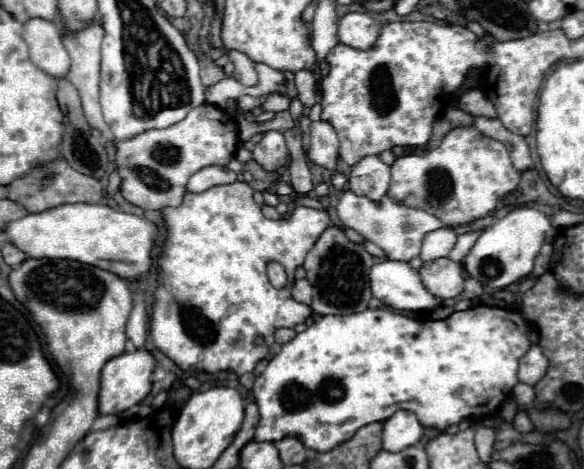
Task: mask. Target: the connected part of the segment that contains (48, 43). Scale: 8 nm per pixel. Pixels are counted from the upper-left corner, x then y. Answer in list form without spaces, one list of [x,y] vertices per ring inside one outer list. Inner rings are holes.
[[[33,18],[23,24],[23,38],[29,46],[31,62],[49,76],[67,76],[71,60],[63,46],[59,28],[55,22]]]

